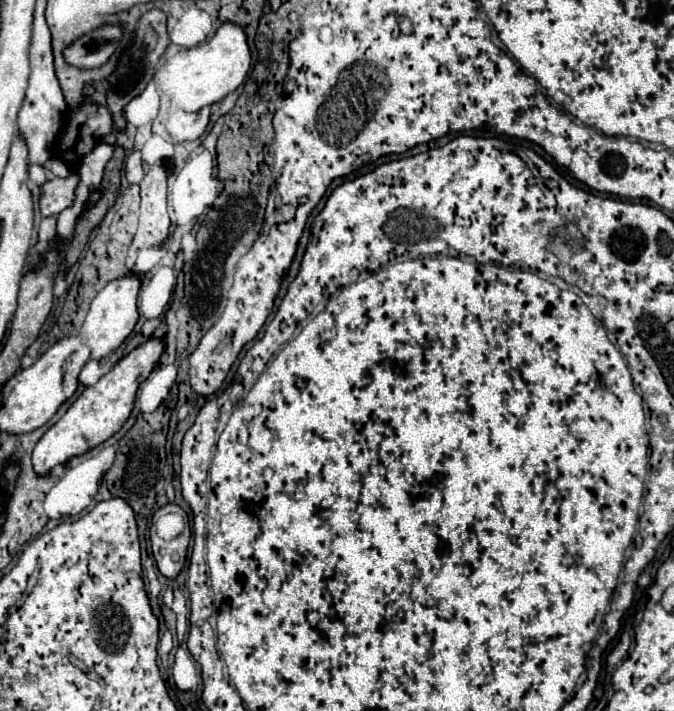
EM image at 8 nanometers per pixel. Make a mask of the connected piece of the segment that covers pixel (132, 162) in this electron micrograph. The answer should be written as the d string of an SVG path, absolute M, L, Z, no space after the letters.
M133 151L125 163L125 177L133 185L133 183L139 183L143 179L143 175L145 173L143 173L143 163L141 163L141 153Z

